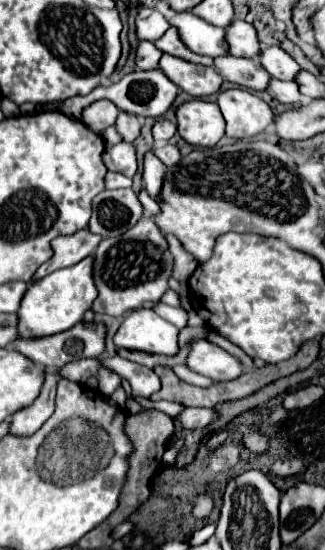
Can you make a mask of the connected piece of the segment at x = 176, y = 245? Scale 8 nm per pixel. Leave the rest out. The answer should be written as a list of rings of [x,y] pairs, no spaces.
[[[166,236],[168,238],[168,244],[170,244],[170,250],[172,250],[172,256],[176,258],[176,270],[174,270],[174,278],[178,280],[188,280],[192,276],[192,272],[196,270],[198,266],[198,260],[184,250],[182,242],[176,238],[176,236]]]

